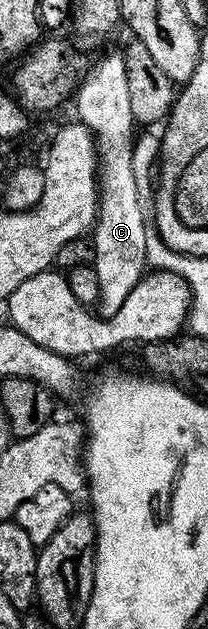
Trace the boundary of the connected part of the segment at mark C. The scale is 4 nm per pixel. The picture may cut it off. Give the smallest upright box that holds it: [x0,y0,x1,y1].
[76,53,147,318]

